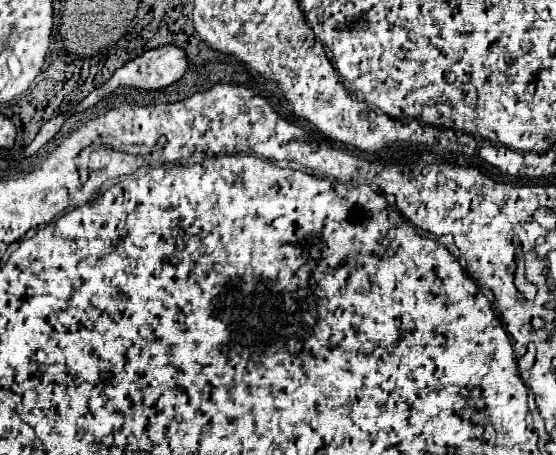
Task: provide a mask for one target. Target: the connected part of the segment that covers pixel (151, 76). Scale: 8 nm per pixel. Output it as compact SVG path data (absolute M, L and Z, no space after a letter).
M170 44L170 46L162 46L162 48L148 50L148 52L144 52L142 56L130 60L130 62L128 62L126 66L122 66L120 70L116 70L114 76L112 76L102 88L94 90L94 92L80 104L80 110L96 106L102 98L106 98L108 94L112 94L118 86L130 86L130 88L138 88L138 90L160 90L160 88L166 88L166 86L170 86L172 82L176 82L176 80L182 78L186 66L188 66L188 64L186 64L186 54L184 54L184 50L180 50L178 46L172 46L172 44Z

